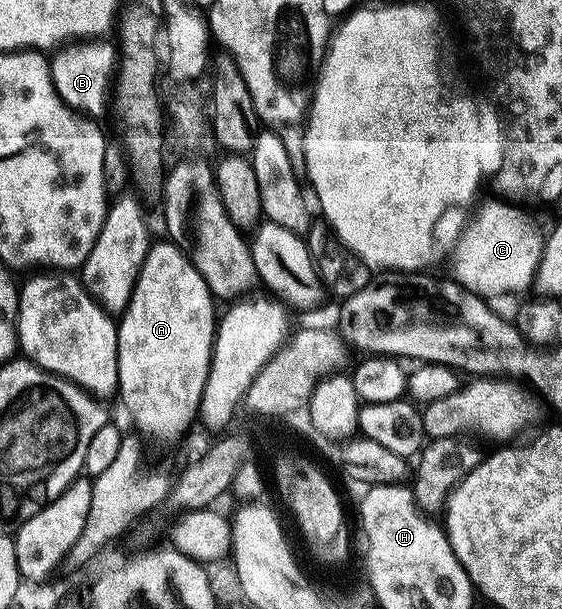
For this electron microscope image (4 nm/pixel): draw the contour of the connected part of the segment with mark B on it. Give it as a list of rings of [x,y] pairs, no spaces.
[[[101,38],[92,42],[79,42],[62,47],[54,51],[51,56],[49,73],[53,79],[53,85],[62,103],[77,114],[84,114],[89,118],[106,115],[107,105],[111,100],[111,81],[115,76],[115,67],[119,60],[119,52]]]

